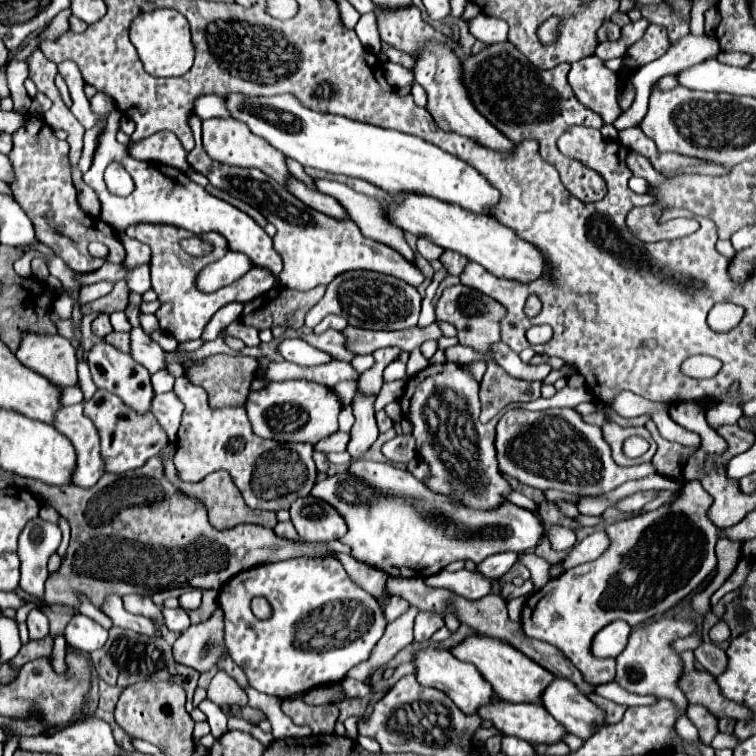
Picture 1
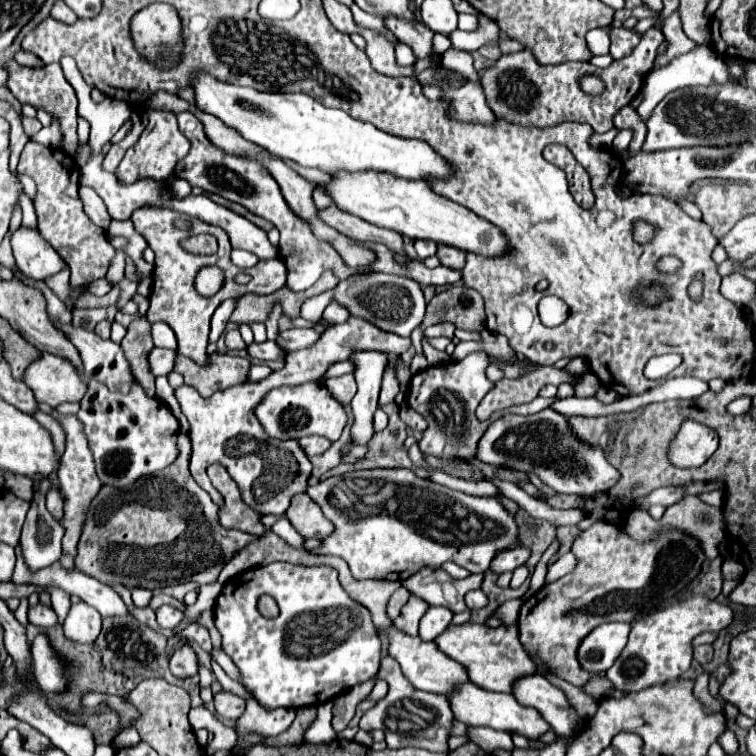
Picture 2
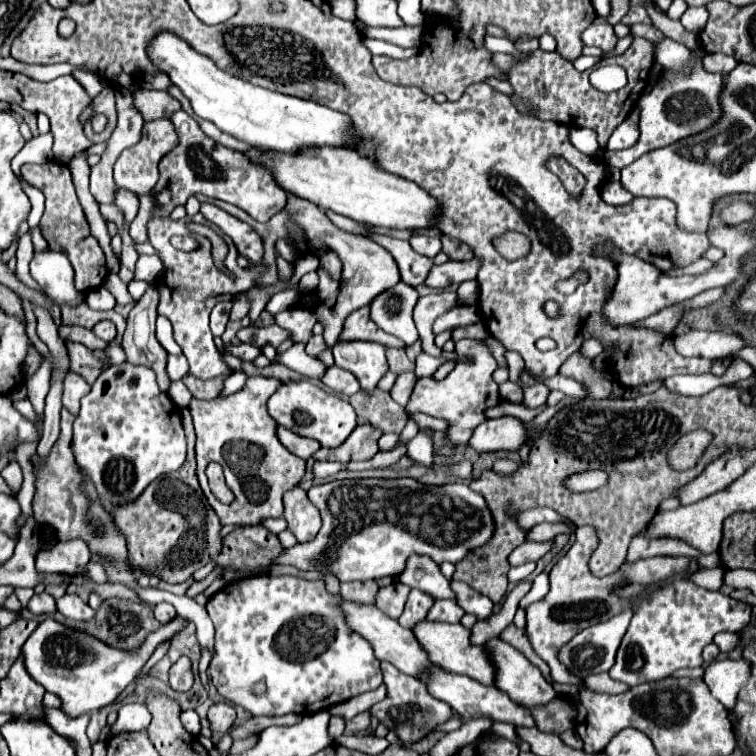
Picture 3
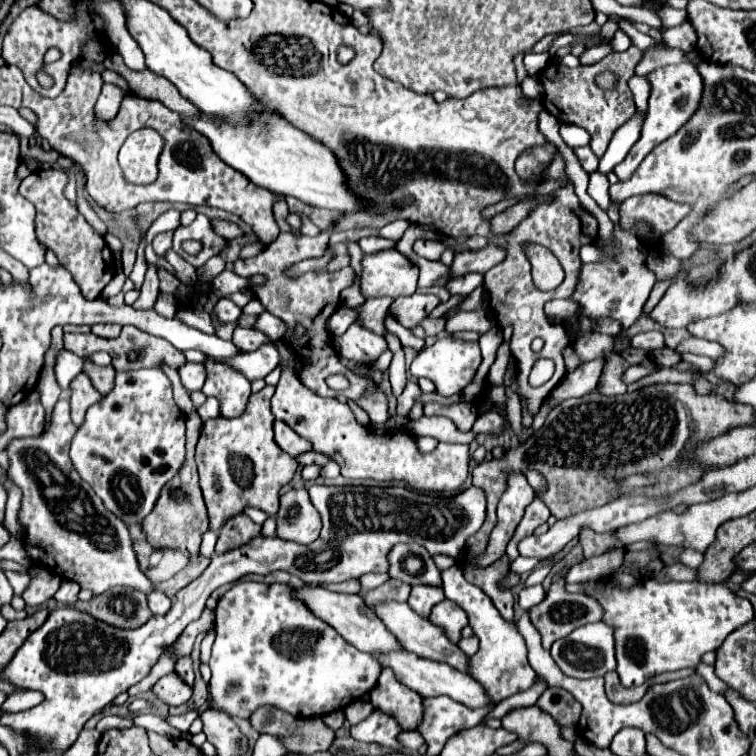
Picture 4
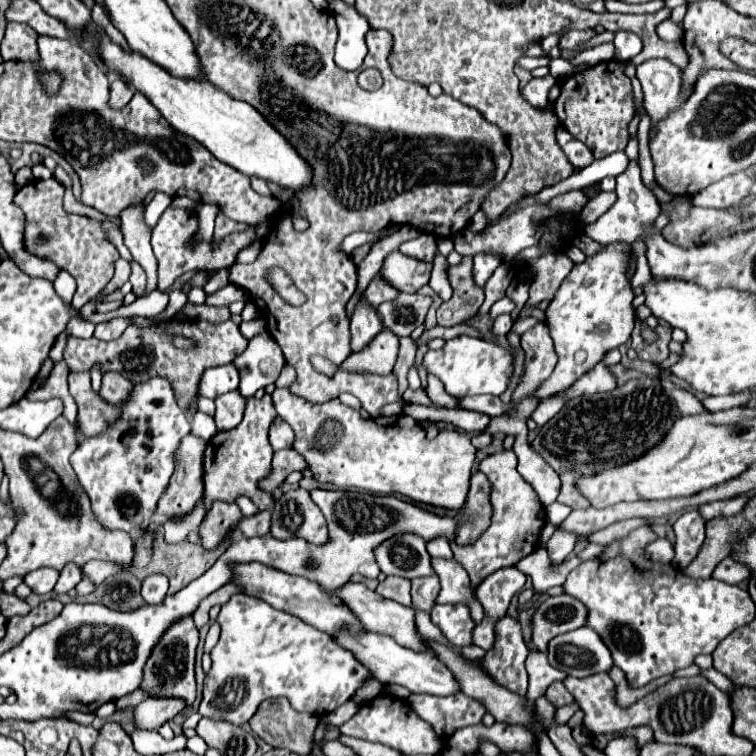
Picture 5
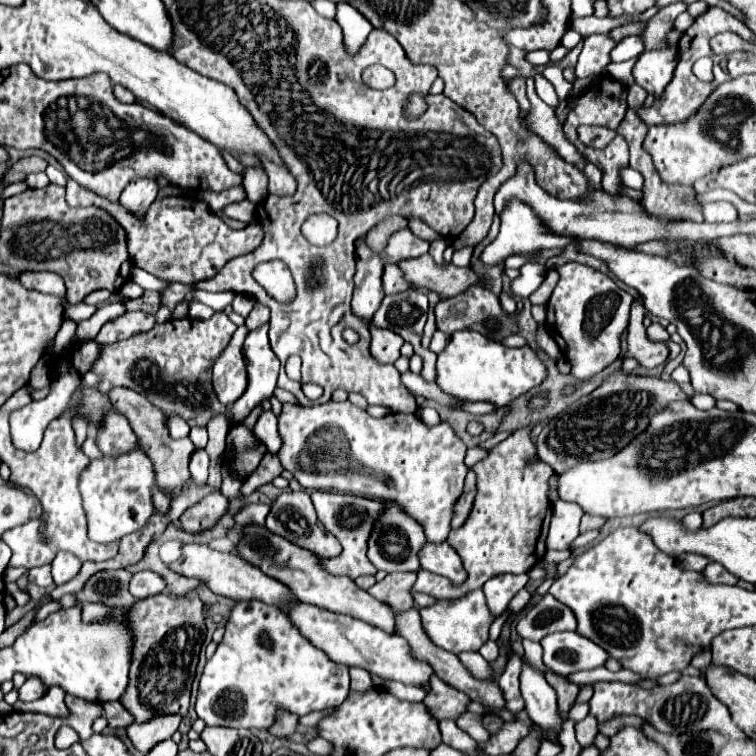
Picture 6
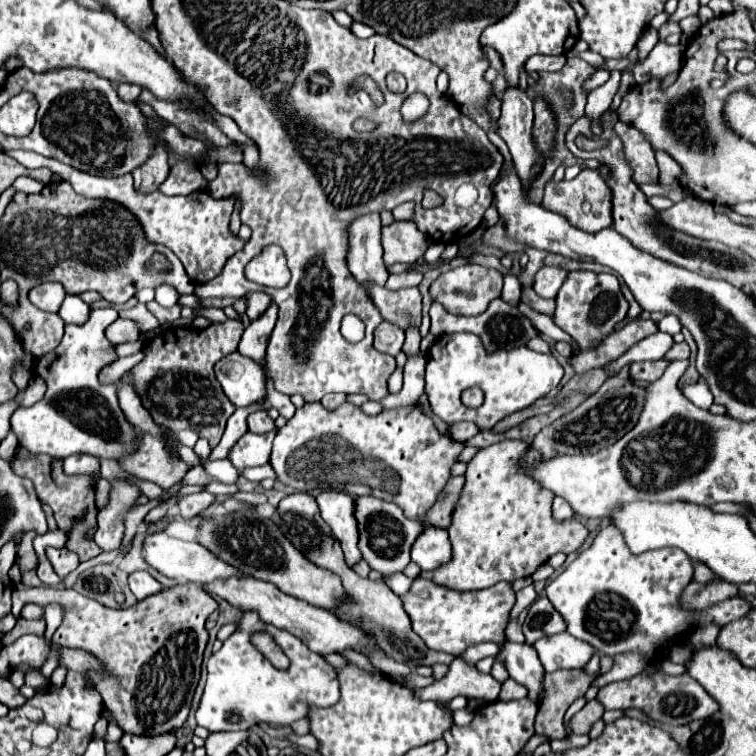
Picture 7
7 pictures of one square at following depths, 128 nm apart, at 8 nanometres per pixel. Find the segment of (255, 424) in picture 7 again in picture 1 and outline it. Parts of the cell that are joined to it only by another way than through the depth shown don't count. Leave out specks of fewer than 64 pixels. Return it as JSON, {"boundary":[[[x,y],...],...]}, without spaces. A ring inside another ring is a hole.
{"boundary":[[[338,430],[336,434],[320,440],[320,444],[316,444],[314,448],[316,448],[318,452],[344,452],[346,446],[348,446],[348,442],[350,442],[350,434]]]}

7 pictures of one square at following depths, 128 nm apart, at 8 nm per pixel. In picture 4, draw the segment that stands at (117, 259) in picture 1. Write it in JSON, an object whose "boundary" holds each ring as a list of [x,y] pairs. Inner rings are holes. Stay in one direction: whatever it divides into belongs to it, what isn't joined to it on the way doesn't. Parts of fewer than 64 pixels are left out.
{"boundary":[[[34,170],[30,172],[22,184],[20,184],[20,194],[26,196],[34,206],[36,206],[36,236],[40,244],[50,248],[58,262],[64,264],[76,284],[80,286],[82,294],[88,300],[94,300],[100,296],[104,286],[112,280],[114,276],[114,264],[110,250],[104,242],[102,236],[98,236],[90,224],[84,220],[84,216],[78,212],[78,208],[64,196],[64,188],[68,184],[68,174],[64,170]]]}

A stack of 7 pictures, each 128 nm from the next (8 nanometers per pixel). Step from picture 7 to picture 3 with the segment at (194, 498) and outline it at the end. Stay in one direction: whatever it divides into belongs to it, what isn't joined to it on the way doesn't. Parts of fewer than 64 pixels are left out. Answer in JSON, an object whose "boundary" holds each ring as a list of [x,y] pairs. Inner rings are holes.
{"boundary":[[[262,524],[246,526],[230,532],[224,538],[224,548],[216,556],[216,564],[232,572],[248,572],[268,568],[284,552],[280,540]]]}

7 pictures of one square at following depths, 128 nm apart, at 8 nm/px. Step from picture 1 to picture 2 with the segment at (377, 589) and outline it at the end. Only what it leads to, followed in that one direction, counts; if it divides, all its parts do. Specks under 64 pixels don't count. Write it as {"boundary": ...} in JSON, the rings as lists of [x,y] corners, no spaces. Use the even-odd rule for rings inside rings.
{"boundary":[[[280,518],[272,528],[270,528],[274,534],[278,534],[286,544],[290,544],[292,548],[296,548],[296,550],[304,550],[304,552],[308,552],[310,554],[310,550],[306,550],[306,546],[304,546],[304,538],[294,530],[294,526],[286,520],[286,518]]]}

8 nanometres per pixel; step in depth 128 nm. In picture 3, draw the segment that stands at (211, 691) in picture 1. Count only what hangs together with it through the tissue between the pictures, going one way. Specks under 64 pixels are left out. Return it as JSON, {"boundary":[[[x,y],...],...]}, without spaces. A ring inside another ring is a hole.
{"boundary":[[[216,702],[208,710],[208,720],[212,726],[212,742],[216,744],[226,734],[226,730],[234,724],[236,708],[230,702]]]}

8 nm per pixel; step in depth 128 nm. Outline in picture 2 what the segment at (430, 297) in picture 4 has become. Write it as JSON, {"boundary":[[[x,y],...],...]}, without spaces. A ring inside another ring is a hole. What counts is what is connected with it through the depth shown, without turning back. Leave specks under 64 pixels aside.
{"boundary":[[[464,284],[448,286],[428,302],[422,328],[428,328],[436,322],[452,322],[456,328],[482,332],[486,328],[486,310],[482,296]],[[422,341],[424,356],[426,357],[430,366],[439,366],[447,364],[448,355],[445,351],[436,351],[435,348],[428,344],[428,341]]]}

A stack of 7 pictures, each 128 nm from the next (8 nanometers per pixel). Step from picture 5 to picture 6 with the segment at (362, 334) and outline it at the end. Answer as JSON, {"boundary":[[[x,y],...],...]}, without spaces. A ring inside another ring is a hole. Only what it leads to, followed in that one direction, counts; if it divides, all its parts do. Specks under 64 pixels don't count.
{"boundary":[[[364,242],[356,246],[356,288],[352,298],[352,312],[362,320],[372,320],[384,292],[380,288],[380,272],[384,262],[378,254],[374,254]]]}

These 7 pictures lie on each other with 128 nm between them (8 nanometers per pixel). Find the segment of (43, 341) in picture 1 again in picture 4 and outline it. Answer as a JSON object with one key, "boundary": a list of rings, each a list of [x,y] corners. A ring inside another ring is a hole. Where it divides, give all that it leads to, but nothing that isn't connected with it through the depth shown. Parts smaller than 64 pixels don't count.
{"boundary":[[[78,374],[72,384],[70,384],[70,410],[72,410],[72,422],[76,426],[82,424],[84,420],[84,412],[96,404],[96,400],[100,400],[100,392],[96,392],[96,388],[92,388],[88,376]]]}

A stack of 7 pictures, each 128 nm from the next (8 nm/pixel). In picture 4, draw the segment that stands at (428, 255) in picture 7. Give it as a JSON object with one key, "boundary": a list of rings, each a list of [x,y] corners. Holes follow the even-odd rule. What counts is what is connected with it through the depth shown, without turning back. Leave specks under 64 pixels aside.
{"boundary":[[[396,250],[364,254],[360,292],[364,298],[400,298],[416,292],[416,268]]]}

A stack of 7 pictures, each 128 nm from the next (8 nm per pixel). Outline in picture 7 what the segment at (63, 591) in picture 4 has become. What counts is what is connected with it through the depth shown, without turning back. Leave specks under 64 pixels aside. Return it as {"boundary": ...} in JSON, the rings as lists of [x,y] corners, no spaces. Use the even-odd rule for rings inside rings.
{"boundary":[[[48,548],[46,556],[48,556],[50,564],[54,566],[54,572],[60,576],[60,580],[64,580],[64,576],[68,576],[80,564],[78,556],[66,548]]]}

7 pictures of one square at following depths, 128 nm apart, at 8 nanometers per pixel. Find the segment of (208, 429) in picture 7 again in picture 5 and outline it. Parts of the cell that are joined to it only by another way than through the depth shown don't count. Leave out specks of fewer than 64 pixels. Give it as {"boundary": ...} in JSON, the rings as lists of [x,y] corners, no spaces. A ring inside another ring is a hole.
{"boundary":[[[172,320],[176,324],[176,332],[184,332],[184,336],[196,336],[200,340],[200,348],[192,348],[192,352],[176,352],[164,336],[156,336],[156,332],[140,332],[140,328],[128,326],[126,332],[112,342],[104,342],[98,338],[76,338],[68,336],[66,338],[66,348],[64,348],[64,362],[68,364],[70,370],[74,372],[88,372],[94,362],[102,364],[102,372],[120,372],[124,378],[130,382],[140,382],[148,380],[152,376],[164,376],[166,380],[172,382],[178,404],[184,408],[188,400],[196,400],[196,380],[200,380],[200,372],[210,366],[222,366],[228,364],[236,358],[236,354],[242,354],[248,346],[248,338],[244,338],[234,322],[224,322],[224,324],[210,324],[206,320]]]}

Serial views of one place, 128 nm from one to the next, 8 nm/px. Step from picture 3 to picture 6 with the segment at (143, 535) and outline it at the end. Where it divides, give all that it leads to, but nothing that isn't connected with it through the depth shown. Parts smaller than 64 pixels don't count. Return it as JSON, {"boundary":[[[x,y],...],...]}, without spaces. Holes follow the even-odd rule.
{"boundary":[[[112,388],[108,392],[108,398],[112,402],[112,408],[128,418],[128,422],[130,422],[134,434],[138,436],[138,442],[142,444],[142,448],[148,448],[148,456],[150,456],[150,460],[154,462],[154,468],[156,468],[158,488],[170,490],[170,498],[184,492],[188,488],[188,480],[192,478],[188,464],[190,464],[192,454],[196,452],[194,442],[190,438],[172,440],[168,436],[168,432],[164,432],[164,428],[160,428],[160,420],[162,420],[160,408],[156,408],[144,394],[138,394],[130,388]]]}

